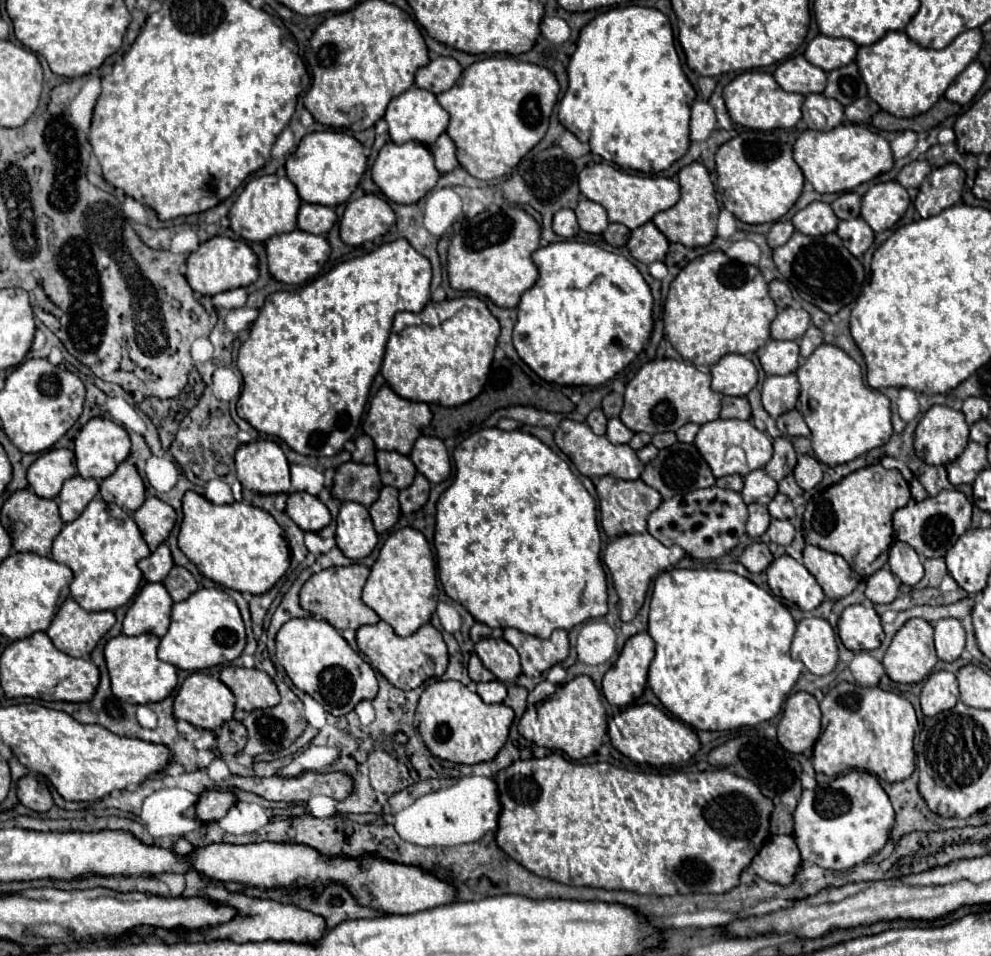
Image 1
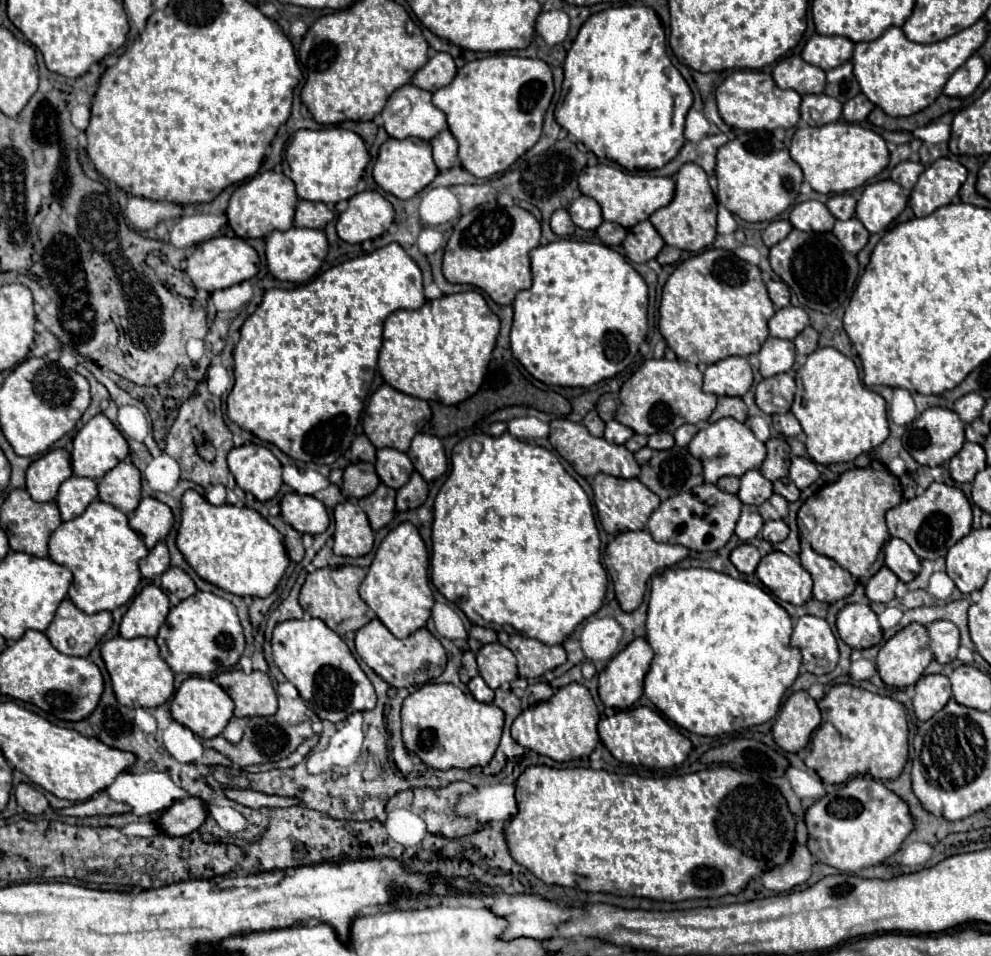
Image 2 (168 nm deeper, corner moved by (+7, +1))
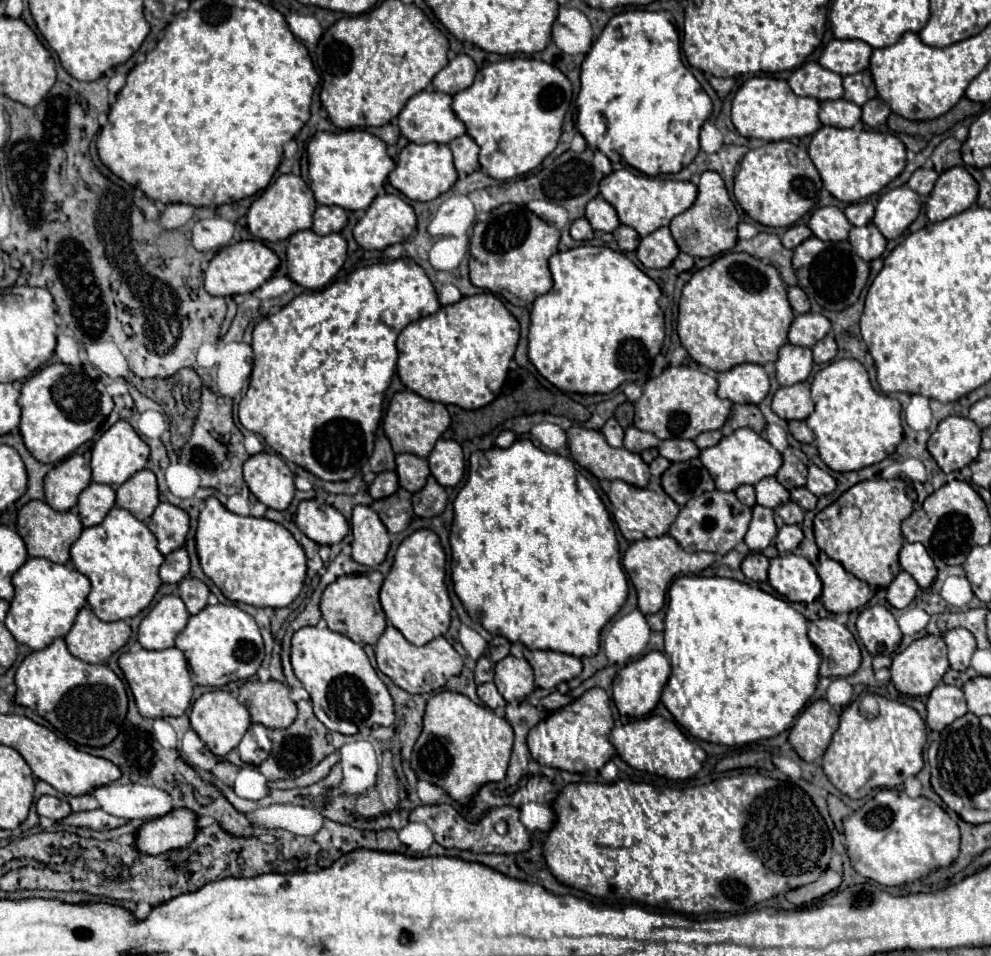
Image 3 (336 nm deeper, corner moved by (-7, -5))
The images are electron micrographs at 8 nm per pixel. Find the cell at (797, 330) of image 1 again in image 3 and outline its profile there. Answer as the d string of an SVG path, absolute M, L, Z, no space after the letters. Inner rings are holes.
M806 312L794 318L788 332L788 342L810 348L816 342L820 342L828 332L830 332L830 320L826 316L816 312Z

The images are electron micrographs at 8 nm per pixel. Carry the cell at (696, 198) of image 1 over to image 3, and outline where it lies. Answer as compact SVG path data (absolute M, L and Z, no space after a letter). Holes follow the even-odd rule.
M706 170L702 172L698 182L696 202L684 214L678 214L670 222L670 232L682 252L698 258L712 258L730 250L736 244L736 224L738 224L738 212L728 196L724 180L720 178L718 172Z

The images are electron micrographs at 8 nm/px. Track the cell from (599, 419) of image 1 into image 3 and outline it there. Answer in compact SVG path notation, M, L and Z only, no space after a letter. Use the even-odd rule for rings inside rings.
M610 418L604 428L602 428L602 434L606 436L608 444L614 446L614 448L622 448L622 438L624 438L624 430L620 428L620 424L616 422L616 418Z

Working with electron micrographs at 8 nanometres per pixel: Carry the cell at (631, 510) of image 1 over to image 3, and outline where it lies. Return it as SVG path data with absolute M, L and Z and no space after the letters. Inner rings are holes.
M614 480L612 482L612 488L608 492L608 498L612 502L612 514L614 514L614 520L622 532L622 536L630 542L634 540L642 540L644 536L646 538L658 538L662 534L668 532L670 524L674 522L676 514L678 514L678 504L660 488L660 484L652 482L648 484L646 488L636 488L636 486L630 486L622 480Z

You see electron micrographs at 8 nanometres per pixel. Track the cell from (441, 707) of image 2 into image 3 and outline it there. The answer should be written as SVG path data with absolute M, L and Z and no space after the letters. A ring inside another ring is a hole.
M442 690L438 694L434 694L432 698L428 698L428 702L426 702L422 734L416 740L416 746L412 752L412 768L418 774L418 778L444 788L454 800L466 802L472 794L478 792L478 788L482 784L504 780L506 770L508 770L508 760L512 754L512 742L514 742L514 732L506 718L496 716L486 706L474 704L468 696L464 696L460 692Z

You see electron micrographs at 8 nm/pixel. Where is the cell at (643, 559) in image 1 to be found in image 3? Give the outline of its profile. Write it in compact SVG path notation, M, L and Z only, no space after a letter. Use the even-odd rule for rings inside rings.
M668 534L658 536L658 538L644 538L644 540L632 542L622 558L622 566L636 588L638 610L642 614L654 614L664 606L666 588L668 588L670 580L674 580L678 574L698 574L704 568L708 568L712 562L714 562L714 554L710 554L710 552L686 552Z

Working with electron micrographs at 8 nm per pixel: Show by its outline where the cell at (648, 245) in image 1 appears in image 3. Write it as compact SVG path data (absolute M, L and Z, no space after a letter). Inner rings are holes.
M658 228L656 232L642 236L640 246L636 250L638 260L646 268L668 268L678 256L678 252L680 250L668 228Z

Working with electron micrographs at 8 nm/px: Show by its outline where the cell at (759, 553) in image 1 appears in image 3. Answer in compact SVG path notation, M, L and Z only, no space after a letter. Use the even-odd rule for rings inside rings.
M752 552L744 558L742 572L746 578L750 578L754 582L764 582L764 580L768 580L768 566L770 566L770 560L764 554Z

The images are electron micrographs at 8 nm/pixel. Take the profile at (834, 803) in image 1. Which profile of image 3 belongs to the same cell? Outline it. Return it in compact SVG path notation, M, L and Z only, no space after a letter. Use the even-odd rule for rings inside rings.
M878 790L858 810L842 818L842 828L852 868L882 886L914 882L934 868L948 866L958 856L960 830L956 822L932 800L910 798L904 790Z

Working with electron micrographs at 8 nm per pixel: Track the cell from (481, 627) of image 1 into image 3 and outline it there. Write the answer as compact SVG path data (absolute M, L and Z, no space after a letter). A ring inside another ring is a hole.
M494 636L494 640L488 646L488 654L494 662L506 658L510 654L510 642L504 636Z

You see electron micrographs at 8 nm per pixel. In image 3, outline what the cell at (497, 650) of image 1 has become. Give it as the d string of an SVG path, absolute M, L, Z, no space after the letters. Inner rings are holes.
M508 654L496 664L494 684L506 702L514 698L524 698L534 690L534 674L524 658L514 658Z

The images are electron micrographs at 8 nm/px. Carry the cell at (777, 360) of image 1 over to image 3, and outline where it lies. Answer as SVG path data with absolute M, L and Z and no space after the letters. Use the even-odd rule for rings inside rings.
M784 344L778 352L776 360L776 380L780 386L790 386L796 382L804 382L812 372L812 352L810 348Z

